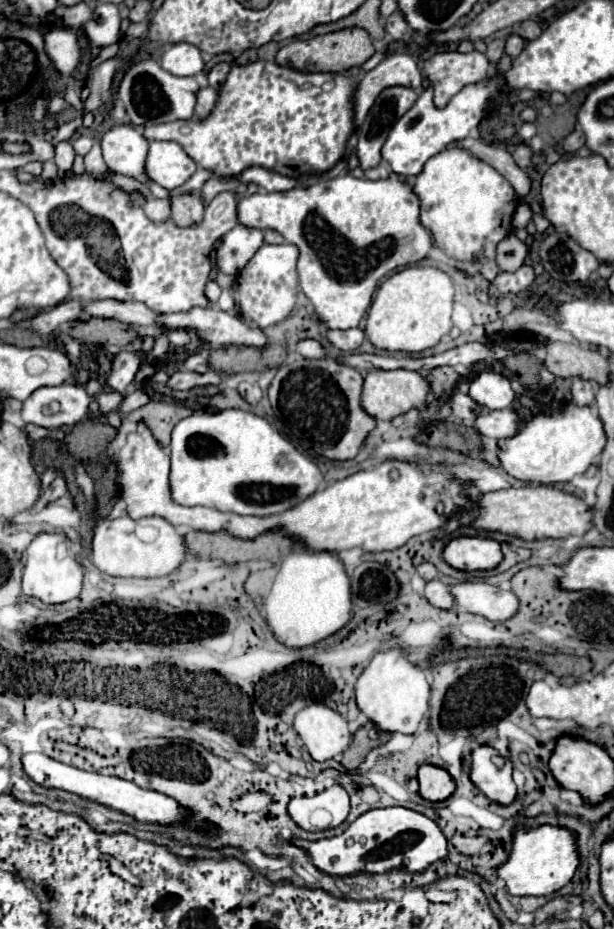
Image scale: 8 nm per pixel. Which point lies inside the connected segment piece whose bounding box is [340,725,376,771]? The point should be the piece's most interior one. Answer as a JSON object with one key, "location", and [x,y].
{"location":[353,756]}

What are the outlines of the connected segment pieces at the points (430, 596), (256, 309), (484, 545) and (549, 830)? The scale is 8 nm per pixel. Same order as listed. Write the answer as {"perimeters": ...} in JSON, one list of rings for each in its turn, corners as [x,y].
{"perimeters":[[[[440,579],[428,581],[424,595],[426,595],[426,599],[428,599],[434,607],[438,607],[438,609],[452,609],[452,607],[454,607],[454,597],[450,595],[448,585],[444,585]]],[[[264,243],[248,261],[244,269],[236,275],[236,281],[232,285],[236,295],[236,305],[242,313],[242,317],[250,319],[260,329],[266,329],[270,325],[280,323],[286,319],[298,303],[298,273],[296,273],[296,261],[298,261],[298,247],[292,243],[280,243],[280,245],[268,245]]],[[[458,537],[444,549],[444,561],[460,571],[486,571],[502,561],[500,543],[482,537]]],[[[542,825],[542,827],[530,829],[530,831],[524,827],[518,827],[514,833],[512,853],[510,853],[508,861],[498,869],[498,877],[504,879],[508,891],[516,897],[550,895],[572,879],[572,875],[580,863],[574,841],[576,841],[576,835],[564,827]]]]}

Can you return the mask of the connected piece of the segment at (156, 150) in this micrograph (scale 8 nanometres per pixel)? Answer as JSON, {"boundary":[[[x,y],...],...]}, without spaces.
{"boundary":[[[152,141],[146,171],[152,181],[172,191],[182,187],[196,171],[196,163],[192,157],[184,153],[184,149],[174,141]]]}

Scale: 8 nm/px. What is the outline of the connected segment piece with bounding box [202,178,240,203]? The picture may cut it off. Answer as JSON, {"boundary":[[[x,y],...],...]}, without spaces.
{"boundary":[[[232,178],[229,181],[218,181],[218,179],[210,179],[204,183],[202,187],[202,195],[204,195],[204,201],[212,201],[212,197],[216,197],[216,193],[220,191],[234,191],[240,184],[238,178]]]}

